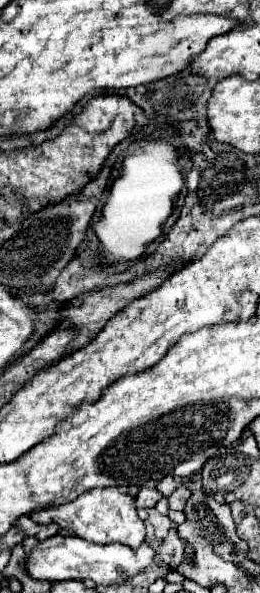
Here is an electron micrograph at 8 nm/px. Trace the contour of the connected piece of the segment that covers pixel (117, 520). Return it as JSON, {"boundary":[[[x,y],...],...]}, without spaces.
{"boundary":[[[97,488],[81,494],[77,500],[61,504],[61,506],[51,506],[45,510],[35,510],[29,514],[35,522],[49,524],[55,522],[61,528],[73,530],[77,536],[85,538],[87,542],[97,542],[97,544],[109,544],[109,542],[121,542],[129,548],[137,548],[145,540],[145,524],[137,516],[137,506],[135,498],[129,494],[123,494],[117,488]]]}

